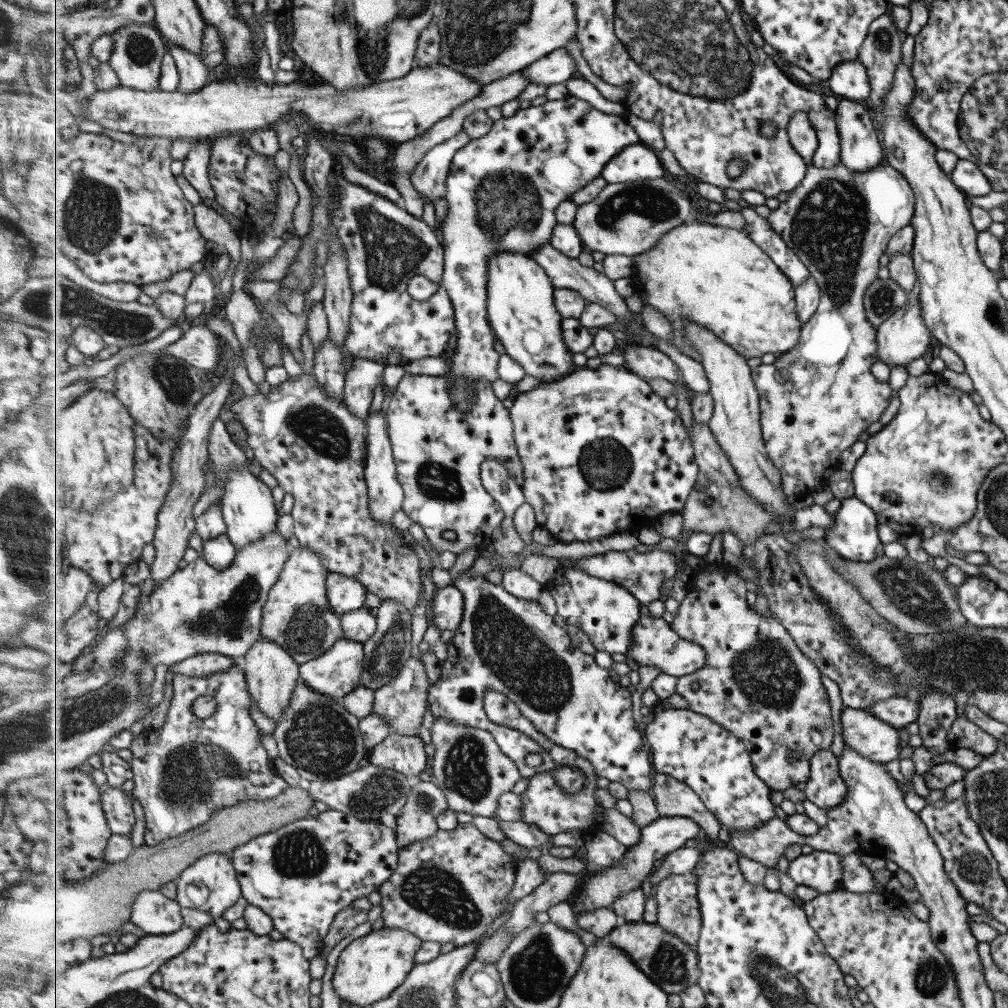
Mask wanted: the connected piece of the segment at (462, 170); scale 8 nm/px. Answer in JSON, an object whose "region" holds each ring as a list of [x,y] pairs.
{"region":[[[569,96],[563,100],[550,100],[542,105],[532,105],[526,109],[521,109],[515,116],[505,117],[502,116],[498,121],[495,121],[491,131],[487,133],[483,138],[471,139],[471,143],[461,148],[455,155],[452,164],[452,171],[448,176],[447,184],[447,198],[448,210],[444,219],[444,225],[439,229],[442,236],[442,244],[444,246],[444,275],[441,282],[441,286],[447,290],[449,297],[452,298],[452,302],[455,308],[455,316],[457,323],[457,346],[454,351],[454,355],[451,358],[451,369],[447,376],[455,377],[455,384],[453,384],[453,399],[455,399],[455,405],[457,409],[461,411],[471,411],[473,402],[471,399],[475,397],[475,394],[469,396],[469,391],[475,391],[477,383],[479,381],[497,381],[499,379],[499,364],[501,356],[497,354],[495,350],[496,334],[492,328],[492,324],[489,320],[488,313],[488,301],[489,301],[489,274],[490,274],[490,261],[494,255],[497,255],[500,251],[509,253],[520,253],[527,257],[533,257],[540,249],[543,249],[546,244],[552,243],[552,237],[554,229],[558,225],[557,221],[557,208],[561,203],[567,201],[575,192],[579,192],[581,188],[585,188],[585,185],[592,183],[597,177],[601,177],[604,174],[605,167],[608,166],[608,162],[611,159],[616,158],[621,151],[625,150],[625,147],[631,146],[631,144],[642,142],[636,129],[632,127],[628,122],[626,114],[612,115],[601,111],[601,109],[595,108],[587,100],[581,100],[576,96]]]}

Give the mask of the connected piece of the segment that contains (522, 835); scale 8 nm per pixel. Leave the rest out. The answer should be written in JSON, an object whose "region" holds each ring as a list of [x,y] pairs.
{"region":[[[496,816],[495,820],[498,821],[500,829],[505,834],[507,839],[519,844],[525,848],[536,848],[544,853],[547,849],[551,849],[551,838],[545,832],[541,832],[537,826],[527,824],[521,821],[505,821]]]}

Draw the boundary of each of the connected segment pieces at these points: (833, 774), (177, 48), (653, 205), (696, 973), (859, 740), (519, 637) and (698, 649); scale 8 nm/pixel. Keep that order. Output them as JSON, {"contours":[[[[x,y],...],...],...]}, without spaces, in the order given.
{"contours":[[[[830,748],[817,750],[810,759],[812,776],[806,783],[806,798],[819,808],[831,809],[841,803],[848,794],[841,781],[837,759]]],[[[168,44],[168,52],[171,52],[180,72],[181,82],[178,90],[183,93],[193,93],[209,83],[209,68],[205,66],[201,56],[193,53],[191,49],[183,45]]],[[[665,177],[608,185],[593,202],[581,205],[575,228],[582,242],[599,257],[621,254],[635,257],[650,252],[678,226],[691,220],[693,206],[672,180]]],[[[622,922],[611,933],[606,940],[611,941],[625,949],[627,955],[649,975],[654,982],[661,986],[667,993],[681,994],[687,988],[696,986],[700,982],[700,953],[693,945],[677,937],[675,933],[667,931],[658,922],[639,923]]],[[[842,708],[839,721],[844,745],[860,756],[883,765],[899,760],[898,730],[872,716],[867,709]]],[[[465,569],[465,571],[457,575],[457,582],[455,582],[455,586],[464,592],[465,614],[461,626],[457,630],[455,638],[452,638],[449,642],[449,658],[445,660],[445,664],[444,662],[440,663],[441,674],[438,680],[429,689],[428,700],[429,704],[431,704],[430,710],[433,717],[436,719],[439,716],[443,716],[446,720],[450,720],[450,722],[457,722],[464,724],[464,726],[473,726],[479,730],[487,730],[488,732],[491,732],[493,737],[496,739],[498,746],[501,748],[501,751],[506,756],[509,756],[509,758],[512,758],[517,764],[518,770],[523,778],[528,779],[531,776],[536,776],[538,772],[545,772],[545,767],[541,767],[539,769],[529,766],[529,764],[527,764],[527,756],[529,756],[529,754],[537,754],[548,759],[549,752],[547,750],[543,749],[527,734],[508,727],[502,727],[500,724],[491,722],[491,720],[487,717],[484,705],[485,697],[491,690],[501,692],[507,695],[514,704],[517,704],[518,708],[521,710],[521,713],[532,724],[534,724],[534,726],[538,729],[538,732],[541,732],[544,736],[547,736],[553,744],[575,750],[581,757],[589,760],[594,765],[594,768],[596,768],[598,776],[605,777],[605,779],[612,782],[621,783],[621,785],[629,791],[640,790],[650,792],[651,796],[653,796],[651,791],[655,777],[653,777],[651,772],[653,772],[654,765],[651,758],[649,758],[647,746],[645,746],[645,742],[643,742],[643,734],[641,734],[640,730],[638,730],[639,724],[635,722],[635,718],[633,718],[633,698],[631,698],[631,692],[627,690],[627,687],[619,686],[617,677],[613,674],[613,671],[611,669],[601,668],[601,666],[595,662],[594,655],[585,654],[585,652],[581,652],[579,648],[575,647],[575,644],[573,644],[571,638],[569,638],[567,629],[563,630],[563,628],[557,626],[557,624],[553,622],[553,616],[549,616],[549,614],[543,610],[543,606],[541,606],[538,601],[533,599],[523,599],[523,597],[515,596],[512,592],[509,592],[508,589],[503,587],[503,584],[492,584],[489,580],[486,580],[483,575],[473,573],[471,569]]],[[[645,617],[633,630],[633,646],[627,652],[635,664],[639,666],[655,666],[662,672],[662,678],[682,677],[686,674],[693,674],[707,664],[707,651],[701,645],[681,638],[671,624],[668,624],[662,617]]]]}

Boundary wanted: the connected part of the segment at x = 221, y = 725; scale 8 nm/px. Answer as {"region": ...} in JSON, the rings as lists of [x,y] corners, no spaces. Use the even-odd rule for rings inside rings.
{"region":[[[233,663],[233,667],[229,667],[227,671],[219,671],[215,674],[211,674],[205,677],[189,676],[183,673],[175,673],[170,679],[173,682],[173,696],[171,704],[167,711],[167,718],[165,724],[158,730],[149,730],[147,734],[143,737],[139,736],[132,743],[132,754],[133,758],[130,762],[132,768],[134,769],[134,782],[133,795],[138,799],[138,802],[142,805],[145,814],[145,835],[144,841],[146,846],[155,847],[160,843],[165,843],[167,840],[172,839],[173,837],[178,837],[180,834],[184,835],[185,833],[192,831],[194,828],[197,828],[205,824],[213,813],[219,809],[223,809],[228,806],[237,805],[246,800],[251,799],[269,799],[271,797],[280,796],[283,793],[283,790],[288,788],[287,782],[277,775],[277,770],[275,770],[275,762],[273,759],[267,756],[267,750],[263,746],[263,740],[261,740],[261,734],[259,734],[259,728],[255,724],[255,720],[251,718],[251,704],[255,703],[252,692],[248,688],[247,677],[245,671],[241,670],[237,664]],[[210,693],[213,696],[213,699],[217,702],[217,709],[215,713],[210,718],[201,719],[195,712],[195,702],[199,699],[199,696],[203,694]]]}

